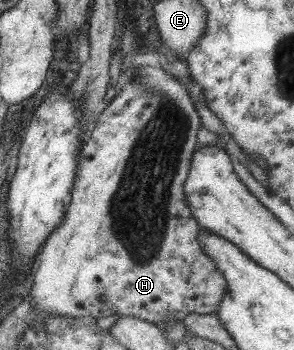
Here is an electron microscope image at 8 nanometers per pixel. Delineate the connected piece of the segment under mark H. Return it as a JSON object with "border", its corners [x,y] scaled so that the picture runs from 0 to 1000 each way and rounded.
{"border":[[[507,186],[476,191],[476,197],[463,203],[463,214],[442,217],[442,231],[435,231],[435,237],[408,254],[408,266],[395,271],[381,289],[374,289],[361,309],[354,309],[350,320],[337,320],[323,363],[310,377],[310,394],[299,394],[299,400],[282,406],[279,431],[269,437],[265,463],[259,463],[255,509],[245,514],[241,571],[231,580],[224,606],[218,609],[218,623],[204,631],[204,643],[197,643],[197,649],[190,649],[190,654],[163,671],[163,686],[156,686],[150,700],[143,700],[139,720],[122,737],[129,743],[129,769],[119,783],[109,783],[109,817],[99,840],[109,849],[109,866],[136,883],[136,900],[150,903],[163,920],[177,923],[190,914],[190,903],[197,900],[204,900],[204,906],[286,906],[306,900],[313,909],[337,911],[354,903],[381,903],[381,897],[405,897],[408,903],[442,900],[476,911],[497,911],[503,920],[537,926],[544,920],[565,920],[565,911],[599,911],[599,917],[616,917],[643,891],[663,891],[667,897],[721,897],[741,886],[748,854],[762,849],[762,831],[776,826],[776,806],[762,800],[762,789],[755,789],[755,783],[741,774],[741,766],[735,766],[735,749],[728,749],[728,743],[714,743],[714,737],[694,726],[694,714],[680,709],[680,691],[667,686],[667,671],[680,666],[680,646],[663,631],[650,594],[639,591],[636,554],[626,546],[626,517],[636,514],[639,480],[650,480],[653,434],[660,434],[660,423],[670,423],[660,411],[670,411],[667,377],[673,377],[673,360],[680,360],[673,326],[667,326],[667,314],[660,314],[660,303],[653,303],[653,286],[646,286],[646,274],[639,274],[639,263],[633,263],[626,243],[605,237],[585,214],[568,211],[548,191],[531,194]]]}

